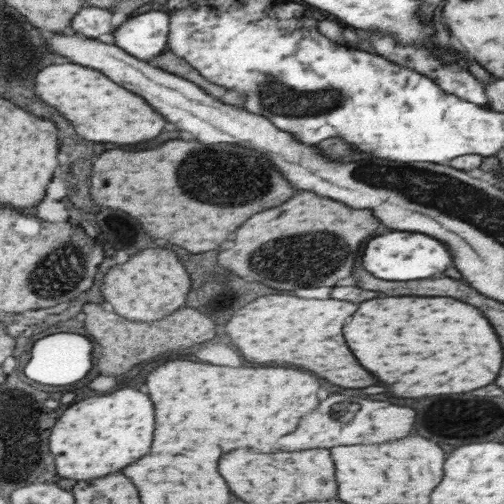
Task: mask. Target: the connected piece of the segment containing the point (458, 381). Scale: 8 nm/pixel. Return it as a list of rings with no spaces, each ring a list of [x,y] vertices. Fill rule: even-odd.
[[[422,296],[368,300],[344,326],[344,338],[360,364],[384,380],[388,394],[398,398],[472,392],[492,384],[502,366],[502,346],[490,322],[478,308],[452,298],[438,302]],[[382,310],[392,318],[386,320]]]

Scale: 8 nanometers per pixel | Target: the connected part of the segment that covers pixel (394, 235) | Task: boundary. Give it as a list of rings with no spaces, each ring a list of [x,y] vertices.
[[[390,232],[384,236],[376,236],[370,242],[366,242],[362,254],[362,266],[382,280],[420,280],[442,276],[442,272],[450,264],[452,256],[448,248],[432,236],[424,236],[420,232]]]

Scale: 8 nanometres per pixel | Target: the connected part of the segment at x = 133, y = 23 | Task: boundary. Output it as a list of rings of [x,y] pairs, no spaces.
[[[148,11],[128,18],[118,28],[114,28],[114,44],[132,52],[132,56],[150,62],[167,46],[170,19],[169,12]]]

